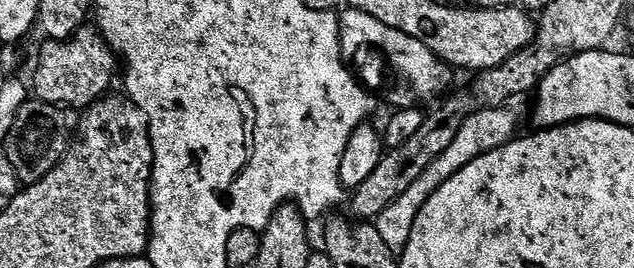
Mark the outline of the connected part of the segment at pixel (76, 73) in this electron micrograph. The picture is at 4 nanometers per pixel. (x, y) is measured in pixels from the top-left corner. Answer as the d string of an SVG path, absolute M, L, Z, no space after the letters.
M84 25L66 41L47 41L44 44L39 55L39 68L35 71L35 87L33 83L34 94L42 102L56 105L72 103L78 109L86 109L112 90L111 78L115 75L117 59L107 40L94 26Z

